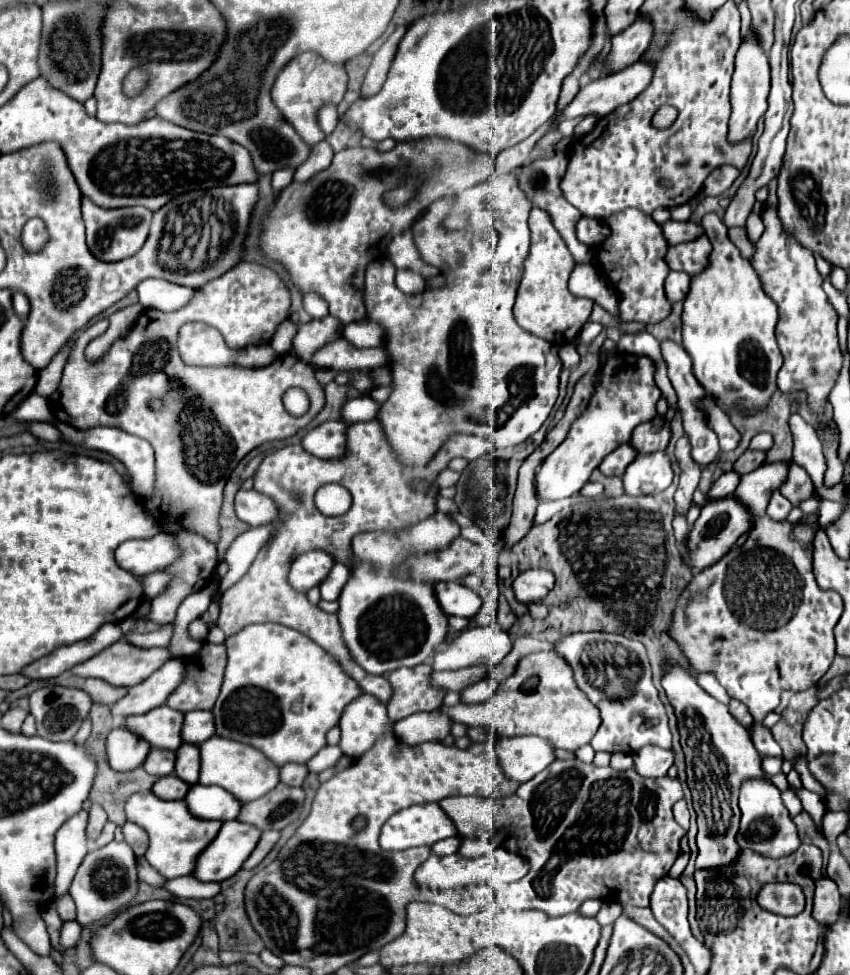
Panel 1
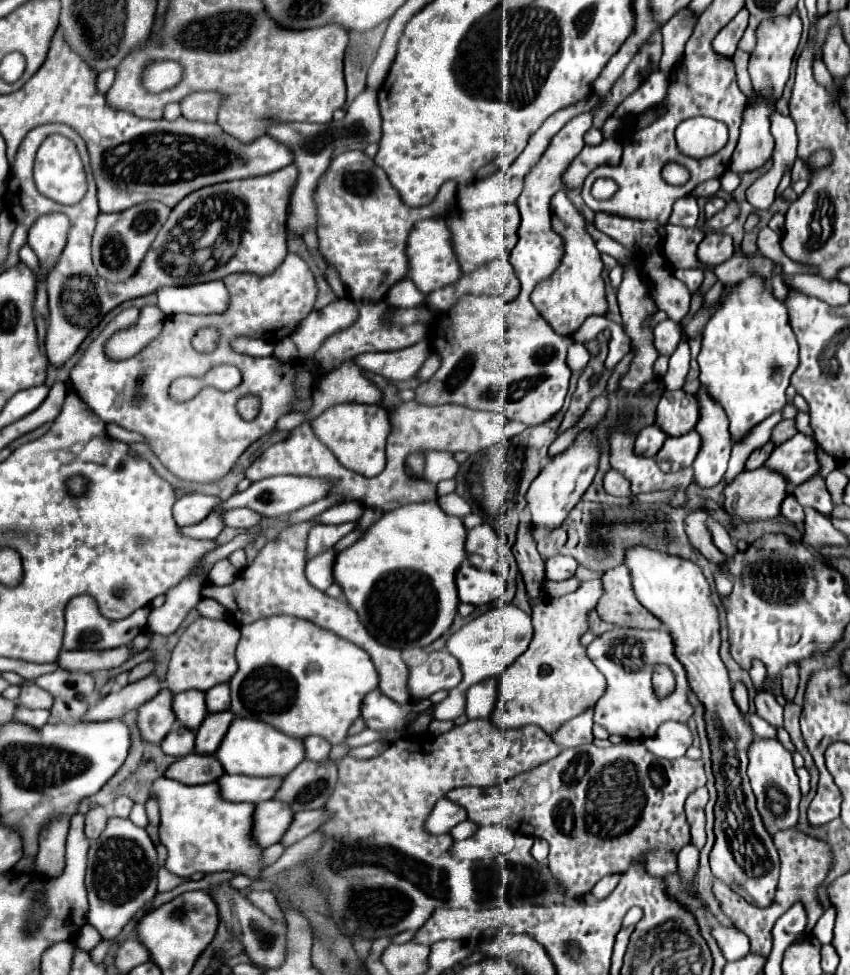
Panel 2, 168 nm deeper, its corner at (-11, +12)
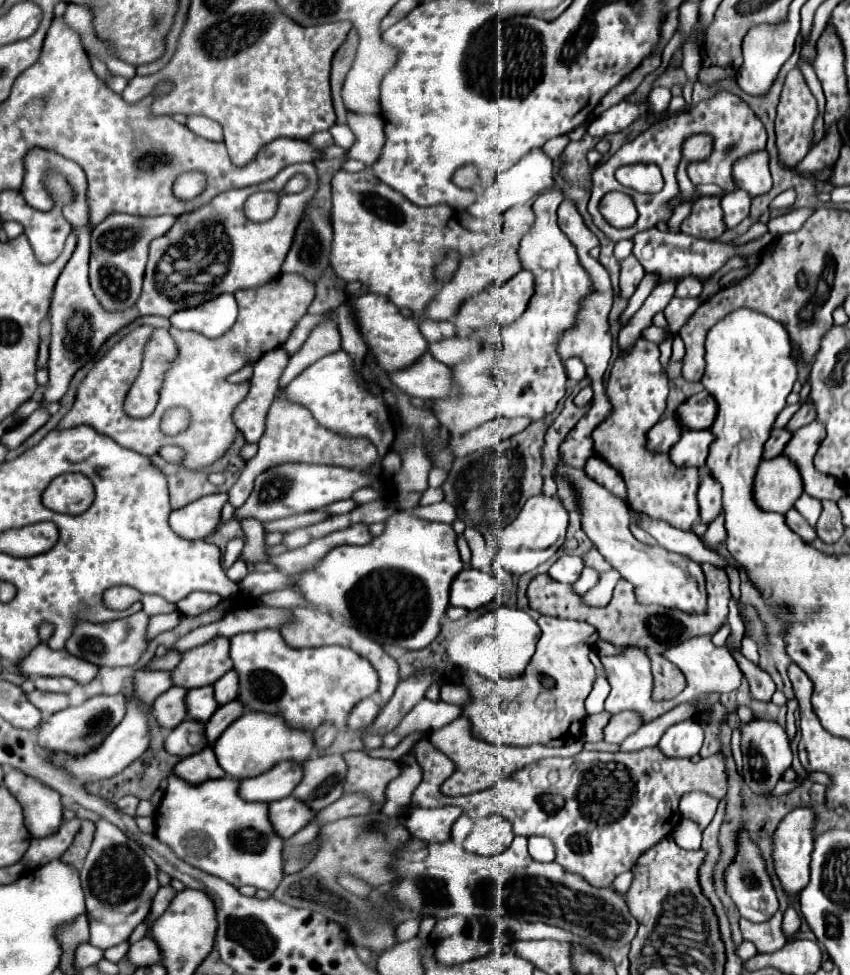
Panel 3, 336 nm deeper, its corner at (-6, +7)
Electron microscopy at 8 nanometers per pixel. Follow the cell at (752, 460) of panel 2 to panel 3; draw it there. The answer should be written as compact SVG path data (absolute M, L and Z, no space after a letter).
M774 429L770 439L764 445L764 459L772 459L772 457L780 455L790 439L792 439L792 433L788 429Z

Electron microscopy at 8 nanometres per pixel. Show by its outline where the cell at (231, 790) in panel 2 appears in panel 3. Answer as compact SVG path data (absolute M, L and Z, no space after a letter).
M282 761L276 767L268 769L264 775L242 779L240 781L240 797L246 801L264 801L272 803L278 799L288 797L300 777L304 777L304 763L302 761Z

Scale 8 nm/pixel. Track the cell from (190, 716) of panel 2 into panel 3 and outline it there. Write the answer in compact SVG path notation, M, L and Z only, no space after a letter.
M198 687L188 691L188 717L206 723L210 715L218 709L218 703L214 699L214 687Z

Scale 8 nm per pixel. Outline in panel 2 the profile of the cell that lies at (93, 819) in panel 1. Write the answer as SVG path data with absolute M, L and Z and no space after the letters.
M93 806L87 814L85 814L85 834L89 840L97 840L101 836L101 832L107 826L107 812L103 806Z

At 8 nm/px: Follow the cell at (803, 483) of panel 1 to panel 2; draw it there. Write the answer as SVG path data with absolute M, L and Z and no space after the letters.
M815 474L811 476L807 482L799 484L795 490L793 490L795 498L801 502L801 506L811 506L823 514L831 514L833 510L833 500L831 500L831 494L825 486L825 480Z

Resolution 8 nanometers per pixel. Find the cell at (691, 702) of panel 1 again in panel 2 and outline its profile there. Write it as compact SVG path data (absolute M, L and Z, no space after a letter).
M633 548L629 550L629 558L627 558L627 568L631 570L631 578L633 578L633 590L637 600L655 616L663 622L663 626L667 628L667 632L673 638L675 644L675 656L677 660L683 664L687 680L691 690L697 694L697 698L701 700L705 712L705 730L707 730L707 738L709 738L709 750L711 750L711 768L713 768L713 776L715 776L715 788L717 788L717 804L715 804L715 846L709 854L709 864L711 870L717 878L721 878L725 884L729 884L733 890L737 890L743 898L747 898L747 902L755 904L755 906L769 906L773 900L773 892L777 886L777 878L779 878L779 858L777 858L777 850L773 846L771 834L765 830L761 816L755 808L755 796L753 790L749 786L749 778L747 778L747 752L749 746L753 744L755 736L753 730L749 726L747 716L743 714L731 694L731 680L727 676L727 670L719 658L719 620L717 620L717 608L709 598L709 586L699 570L699 566L695 566L689 560L683 558L675 558L675 556L665 556L665 554L657 554L645 548Z

